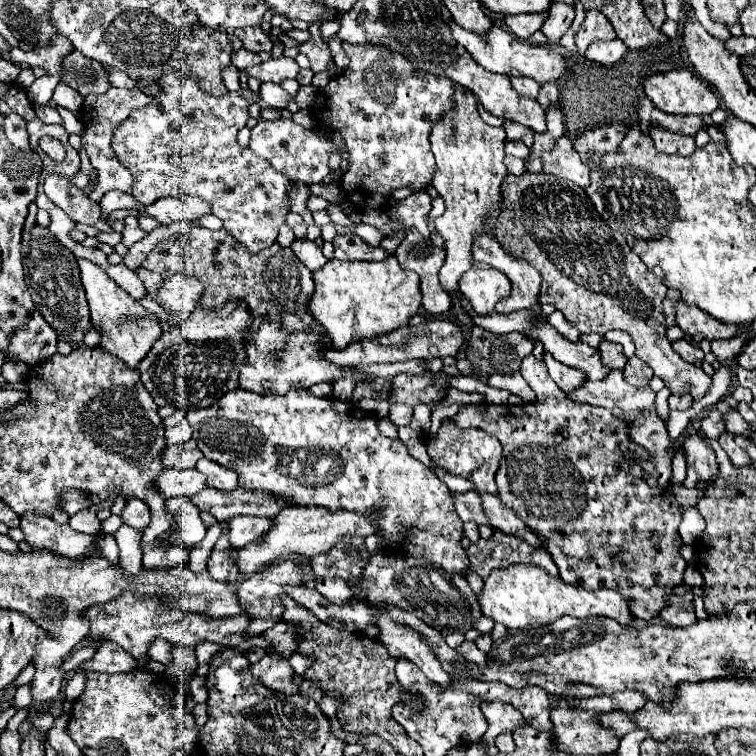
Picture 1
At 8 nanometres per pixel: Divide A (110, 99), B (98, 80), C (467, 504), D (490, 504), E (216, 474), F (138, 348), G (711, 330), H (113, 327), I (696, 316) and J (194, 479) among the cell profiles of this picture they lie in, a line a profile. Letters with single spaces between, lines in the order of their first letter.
A
B
C
D
E
F H
G I
J

